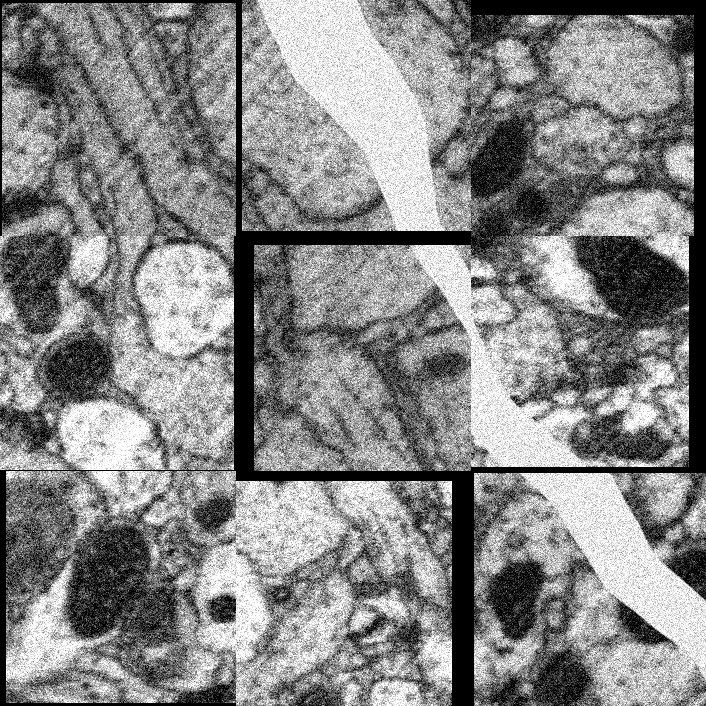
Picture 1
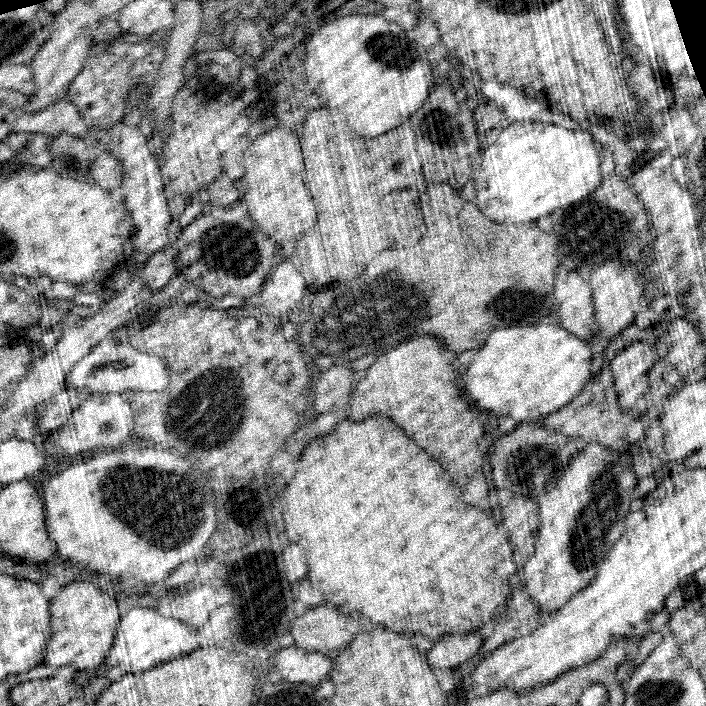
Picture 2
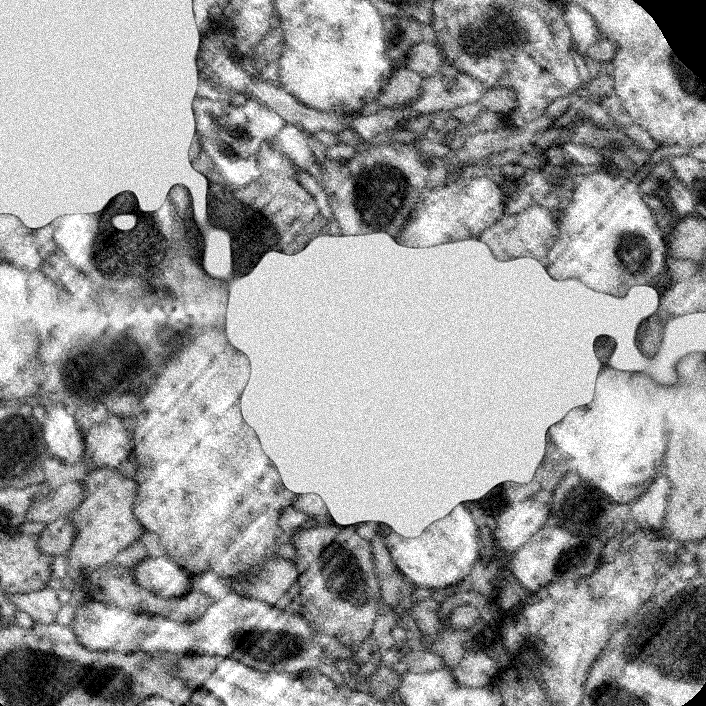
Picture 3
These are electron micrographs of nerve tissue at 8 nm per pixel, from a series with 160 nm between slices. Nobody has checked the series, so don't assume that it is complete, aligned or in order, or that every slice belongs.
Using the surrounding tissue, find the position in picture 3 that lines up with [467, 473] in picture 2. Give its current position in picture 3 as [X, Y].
[302, 508]

